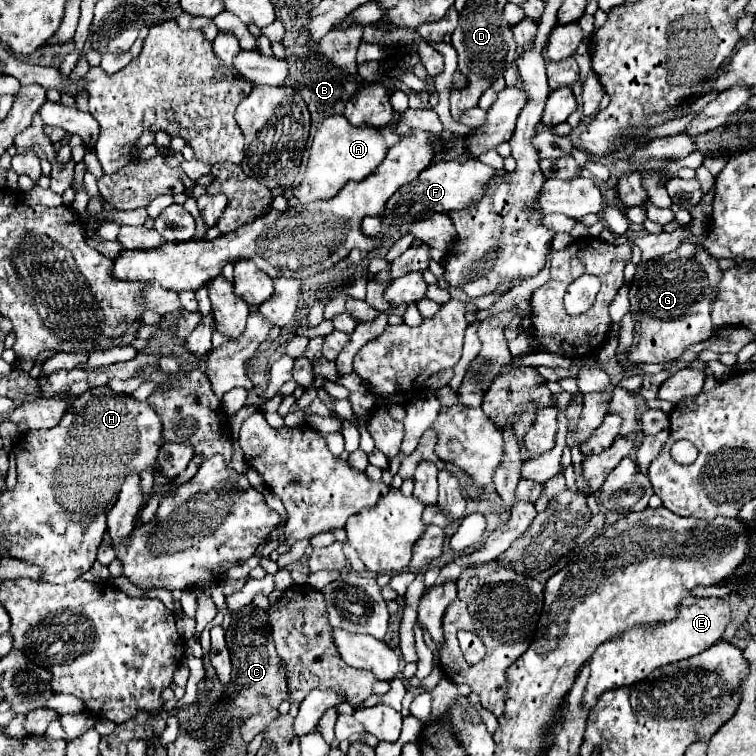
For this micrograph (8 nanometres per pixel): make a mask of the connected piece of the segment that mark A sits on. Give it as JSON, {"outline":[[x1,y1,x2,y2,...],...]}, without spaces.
{"outline":[[331,115,321,123,313,137,305,179,293,193,301,203,331,199,347,181,363,181,367,175,371,175,385,159,385,153,387,145,383,145,379,129,373,125,355,127,343,115]]}

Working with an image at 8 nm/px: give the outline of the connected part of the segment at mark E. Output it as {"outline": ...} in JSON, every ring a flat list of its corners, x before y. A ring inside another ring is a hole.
{"outline":[[685,597,683,605,679,605,679,613,673,621,659,625,655,629,633,627,633,629,625,631,619,639,603,643,593,653,593,659,589,661,591,677,587,681,581,705,585,709,591,709,591,707,595,707,601,693,605,693,609,689,639,683,663,665,677,663,677,661,683,661,685,657,699,655,701,651,709,649,711,645,715,645,721,639,721,635,729,623,731,623,731,607,722,598]]}

